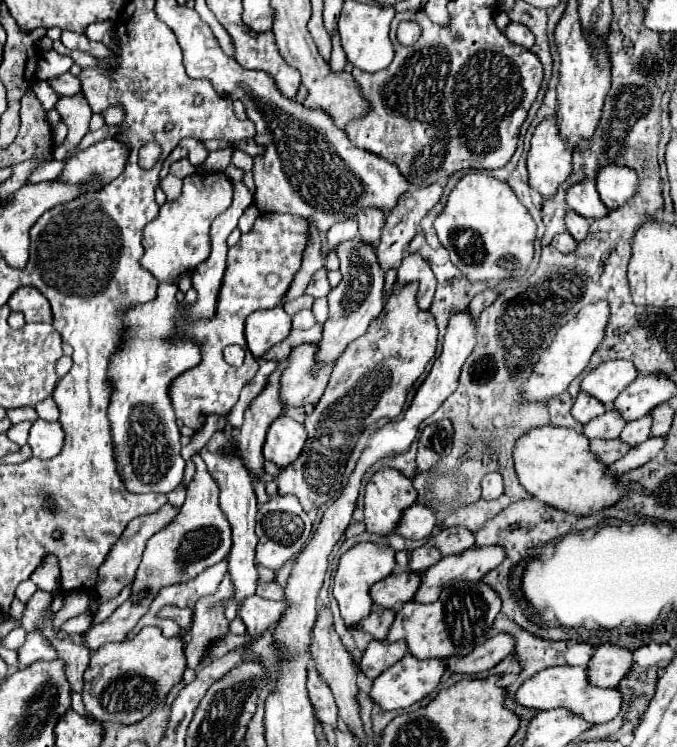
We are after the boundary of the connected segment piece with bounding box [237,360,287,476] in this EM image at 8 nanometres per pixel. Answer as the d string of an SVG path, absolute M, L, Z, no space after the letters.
M287 360L279 362L275 372L269 376L263 392L249 404L245 412L245 420L241 430L237 430L237 448L239 454L251 472L251 476L263 476L263 442L267 428L271 422L281 416L285 404L279 400L279 380L283 374L283 368L287 368Z

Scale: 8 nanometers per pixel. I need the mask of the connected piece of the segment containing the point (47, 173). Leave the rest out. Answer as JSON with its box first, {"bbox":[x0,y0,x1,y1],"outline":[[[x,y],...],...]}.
{"bbox":[27,160,65,184],"outline":[[[51,160],[51,162],[47,162],[47,164],[41,164],[41,166],[37,166],[37,168],[31,172],[31,176],[29,176],[27,182],[35,182],[35,184],[39,184],[39,180],[51,180],[51,178],[57,178],[57,176],[61,174],[63,164],[65,164],[65,162],[57,162],[57,160]]]}

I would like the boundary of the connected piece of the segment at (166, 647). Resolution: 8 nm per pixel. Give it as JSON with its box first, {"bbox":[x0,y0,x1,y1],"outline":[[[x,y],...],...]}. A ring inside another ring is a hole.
{"bbox":[83,626,185,722],"outline":[[[145,626],[131,640],[103,644],[103,648],[91,654],[91,664],[85,672],[83,704],[101,722],[139,722],[163,704],[185,668],[185,642],[181,638],[165,638],[157,626]]]}

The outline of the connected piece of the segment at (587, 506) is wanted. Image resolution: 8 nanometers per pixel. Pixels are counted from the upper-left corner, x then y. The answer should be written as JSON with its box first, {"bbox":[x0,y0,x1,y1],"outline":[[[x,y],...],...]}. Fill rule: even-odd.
{"bbox":[513,426,623,514],"outline":[[[539,426],[533,428],[529,432],[525,432],[513,446],[513,462],[515,462],[515,472],[519,482],[525,486],[525,490],[539,498],[545,504],[557,506],[559,510],[567,510],[573,514],[589,514],[601,508],[609,508],[613,506],[623,490],[617,486],[617,478],[611,480],[611,476],[607,476],[607,468],[589,452],[589,440],[583,434],[577,434],[575,430],[569,428],[561,428],[561,426]]]}

